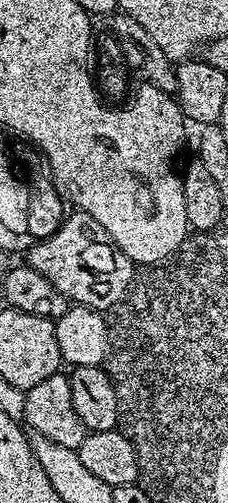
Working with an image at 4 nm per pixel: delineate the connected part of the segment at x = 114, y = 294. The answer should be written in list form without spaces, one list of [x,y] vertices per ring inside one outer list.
[[[81,210],[71,211],[54,234],[35,242],[25,253],[24,260],[32,270],[40,270],[40,274],[75,305],[95,310],[113,309],[122,301],[136,276],[134,261],[110,241],[96,218]]]

